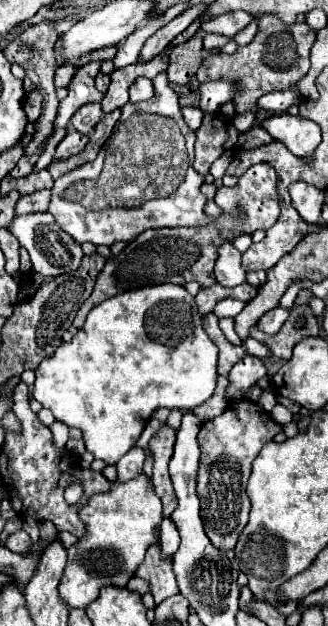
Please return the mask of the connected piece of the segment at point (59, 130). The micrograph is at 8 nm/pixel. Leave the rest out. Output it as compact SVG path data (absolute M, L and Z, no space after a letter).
M90 61L86 65L82 65L72 83L68 85L68 95L60 101L60 107L58 107L58 117L54 121L54 133L48 137L48 141L44 143L44 149L34 165L34 173L46 169L52 159L54 159L54 153L56 153L56 147L58 143L64 139L66 135L66 127L72 119L72 115L86 103L92 103L92 101L102 101L102 93L94 87L94 77L100 73L100 63L102 61Z

